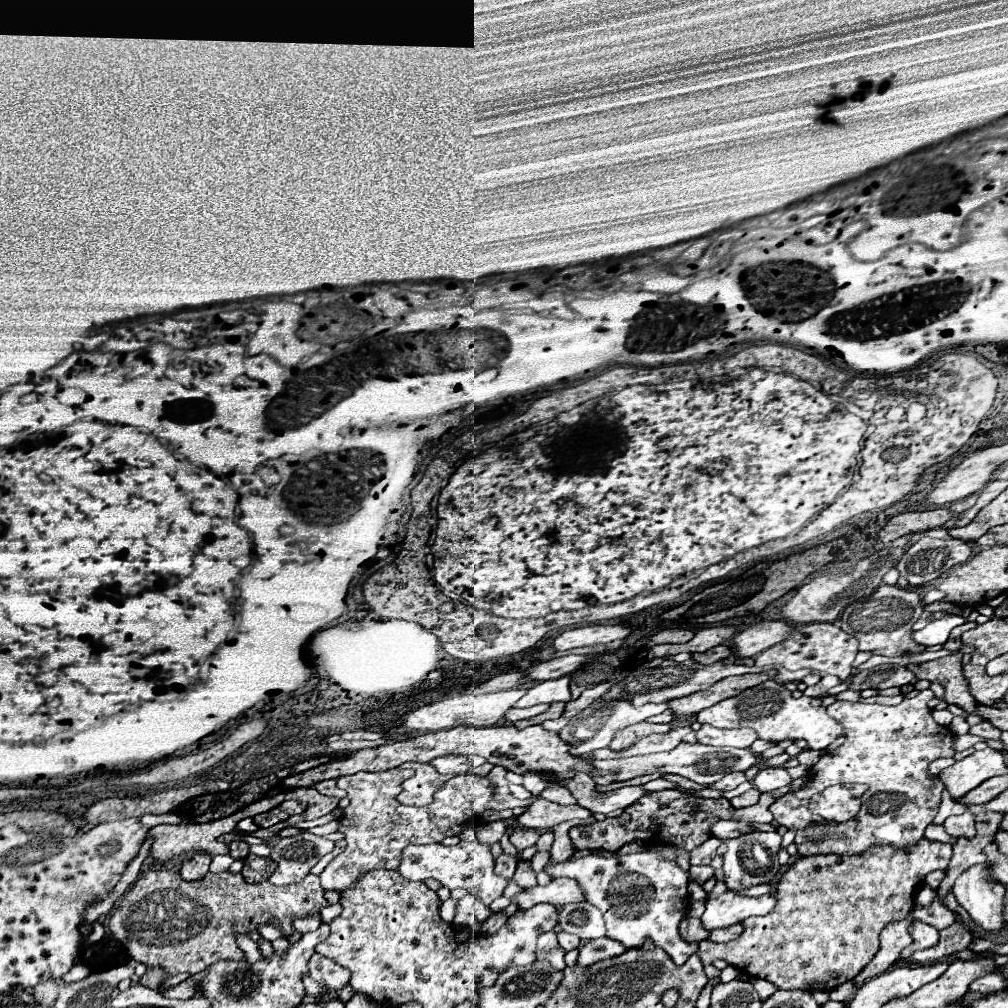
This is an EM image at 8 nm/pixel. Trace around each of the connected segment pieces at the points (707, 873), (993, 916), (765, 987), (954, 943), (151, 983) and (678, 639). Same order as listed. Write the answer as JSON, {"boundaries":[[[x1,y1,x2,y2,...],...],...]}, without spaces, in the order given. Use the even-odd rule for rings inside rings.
{"boundaries":[[[692,865,692,867,690,867,690,873,694,875,694,881,696,881,696,883,700,883,700,885,714,877,714,869,712,869,712,867,708,867,708,865,702,865,702,867]],[[986,863,964,871,952,893,984,933,1000,933,1004,927,1004,885,988,877]],[[752,979,750,983,754,985,754,989,758,991,758,995,760,995,760,999,762,999,762,1001,764,1001,766,997,770,997,770,995,776,991,776,987,772,987,772,983,762,981,762,979]],[[960,923,960,925,952,925,940,931,940,941,938,945,924,949,924,951,916,951,908,957,908,961,916,961,916,963,936,963,940,959,952,957,954,953,966,949,972,941,972,933]],[[146,967,146,973,140,977,140,985,152,987,154,991,162,989,162,983,168,979,168,975,164,975,164,971,160,971,160,967]],[[662,629,652,637,652,643,654,645,660,645,660,643,686,643,692,637,694,637,692,629]]]}

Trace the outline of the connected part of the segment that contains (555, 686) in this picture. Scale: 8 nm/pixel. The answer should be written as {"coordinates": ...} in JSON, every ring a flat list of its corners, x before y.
{"coordinates":[[560,677,560,679,536,683,534,687,530,687,526,691,526,695,522,699,516,701,516,707,532,707,532,705,538,705,538,703,548,703,550,705,554,701,568,703,572,699,568,683,570,683,570,677]]}

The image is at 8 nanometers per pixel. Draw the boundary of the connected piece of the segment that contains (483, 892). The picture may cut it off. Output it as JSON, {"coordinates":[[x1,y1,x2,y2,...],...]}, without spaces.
{"coordinates":[[460,841,454,847,444,847,440,843,436,843,436,845,408,845,402,853,402,863,400,863,398,871,408,881,426,881,428,877,432,877,432,879,440,881,444,887,453,889,450,890,453,899,459,900,472,893,484,905,490,905,496,897,500,897,506,883,508,883,504,877,494,873,494,857,490,853,490,847,482,845,478,841,474,841,474,843]]}

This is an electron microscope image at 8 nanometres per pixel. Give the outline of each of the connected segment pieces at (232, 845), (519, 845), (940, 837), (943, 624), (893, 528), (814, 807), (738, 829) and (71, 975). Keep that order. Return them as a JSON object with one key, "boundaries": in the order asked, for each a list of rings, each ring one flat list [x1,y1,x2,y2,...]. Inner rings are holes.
{"boundaries":[[[234,840,232,842,229,843,229,848,230,848,230,852,229,854,236,860,236,859,245,859,248,854,249,854,249,845,240,840]],[[518,829,510,835,510,843,518,849,518,851,524,851,526,847,532,847,536,845,540,837,540,831,532,831,532,829]],[[930,825,928,829,926,829,926,835,924,835,926,839,934,839,934,841,946,841,946,843,952,843,952,835,948,835,946,831,944,831,944,827,942,825]],[[948,615,948,617,942,617,938,621,932,621,928,623,924,629,920,631,914,631,912,633,912,639,924,647,934,647,934,645,944,645,948,641,948,635,950,631,956,627,956,625,962,625,966,623,964,617,960,615]],[[938,507,938,509,930,509,930,511,912,511,912,513,902,513,896,515,888,521,888,525,880,531,880,539,884,543,894,541,896,537,908,535,908,533,916,533,916,531,924,531,924,529,934,529,934,527,942,527,954,513,946,507]],[[832,785,810,799,810,811,828,821,848,821,860,811,864,785]],[[720,821,712,825,712,837,728,839,728,837,740,837,744,833,752,831,752,827,744,821]],[[78,963,78,965,74,965,74,967,64,975,64,979,66,979,66,981,80,981,80,979,84,979,84,977,88,977,88,975,90,975,90,967,84,965,84,963]]]}

